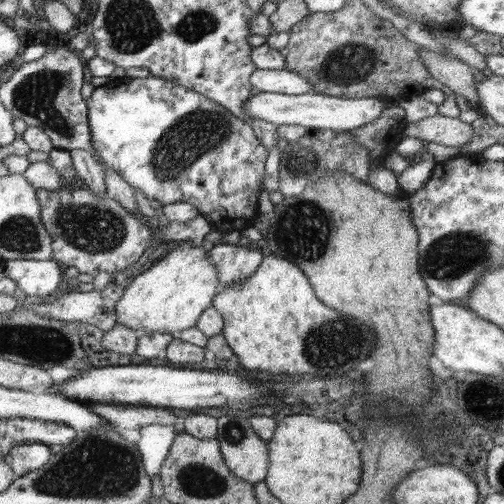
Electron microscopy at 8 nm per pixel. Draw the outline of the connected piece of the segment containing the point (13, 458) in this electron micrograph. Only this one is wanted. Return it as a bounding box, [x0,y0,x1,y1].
[5,443,51,478]

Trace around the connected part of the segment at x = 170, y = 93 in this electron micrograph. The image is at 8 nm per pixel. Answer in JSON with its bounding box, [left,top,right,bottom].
[87,76,268,233]

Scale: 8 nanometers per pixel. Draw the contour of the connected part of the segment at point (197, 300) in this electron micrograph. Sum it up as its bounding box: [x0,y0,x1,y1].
[115,242,221,338]

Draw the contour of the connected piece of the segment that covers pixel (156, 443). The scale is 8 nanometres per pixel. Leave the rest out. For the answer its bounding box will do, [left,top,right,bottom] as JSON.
[138,424,178,480]

